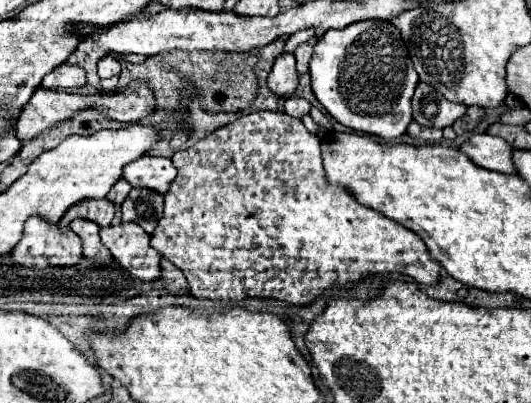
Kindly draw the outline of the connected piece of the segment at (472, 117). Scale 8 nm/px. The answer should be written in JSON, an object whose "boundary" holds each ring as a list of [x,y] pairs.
{"boundary":[[[469,106],[467,112],[465,112],[465,116],[453,124],[453,130],[455,130],[457,134],[471,132],[471,130],[479,124],[479,120],[483,118],[483,114],[485,114],[483,108],[479,108],[479,106]]]}

